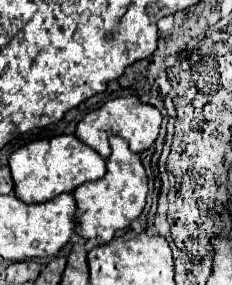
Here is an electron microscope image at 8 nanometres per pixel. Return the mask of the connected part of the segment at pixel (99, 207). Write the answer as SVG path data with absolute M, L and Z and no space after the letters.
M111 135L111 157L107 159L107 173L99 181L89 181L79 185L73 195L77 201L77 233L85 239L99 235L103 243L109 243L119 229L125 229L133 219L137 219L145 207L147 197L147 173L141 157L129 149L125 139Z

